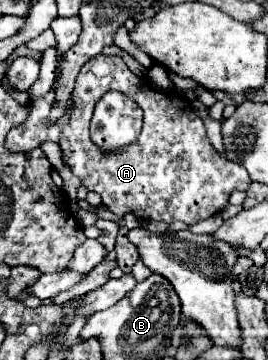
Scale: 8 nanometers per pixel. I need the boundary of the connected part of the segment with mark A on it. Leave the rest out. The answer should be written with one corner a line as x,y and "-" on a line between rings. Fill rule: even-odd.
97,55
97,57
89,59
77,75
73,99
75,99
75,109
73,109
71,121
69,121
69,125
65,125
65,129
61,133
63,161
69,165
69,169
77,177
81,177
81,183
89,191
95,191
101,195
103,205
109,211
113,211
115,215
133,213
141,221
149,221
149,219
165,221
165,223
185,221
187,225
191,225
191,223
197,223
201,219
221,213
225,209
225,205
229,203
229,195
233,191
247,191
251,179
249,179
245,167
221,157
221,153
217,153
213,149
213,145
207,137
205,125
203,125
201,117
193,111
189,101
183,99
179,93
157,91
157,87
153,87
145,77
139,77
133,71
129,71
129,67
123,63
121,57
-
107,91
121,91
121,93
129,95
145,113
143,131
137,137
137,141
115,153
101,153
89,137
89,119
93,115
93,107

